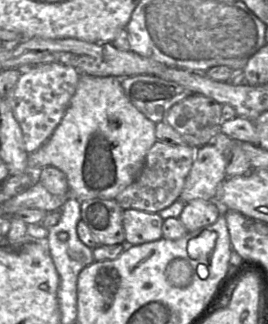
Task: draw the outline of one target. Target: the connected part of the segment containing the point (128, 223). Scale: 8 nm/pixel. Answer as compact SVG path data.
M136 209L123 211L125 242L128 245L140 245L161 239L164 220L159 213L148 213Z

